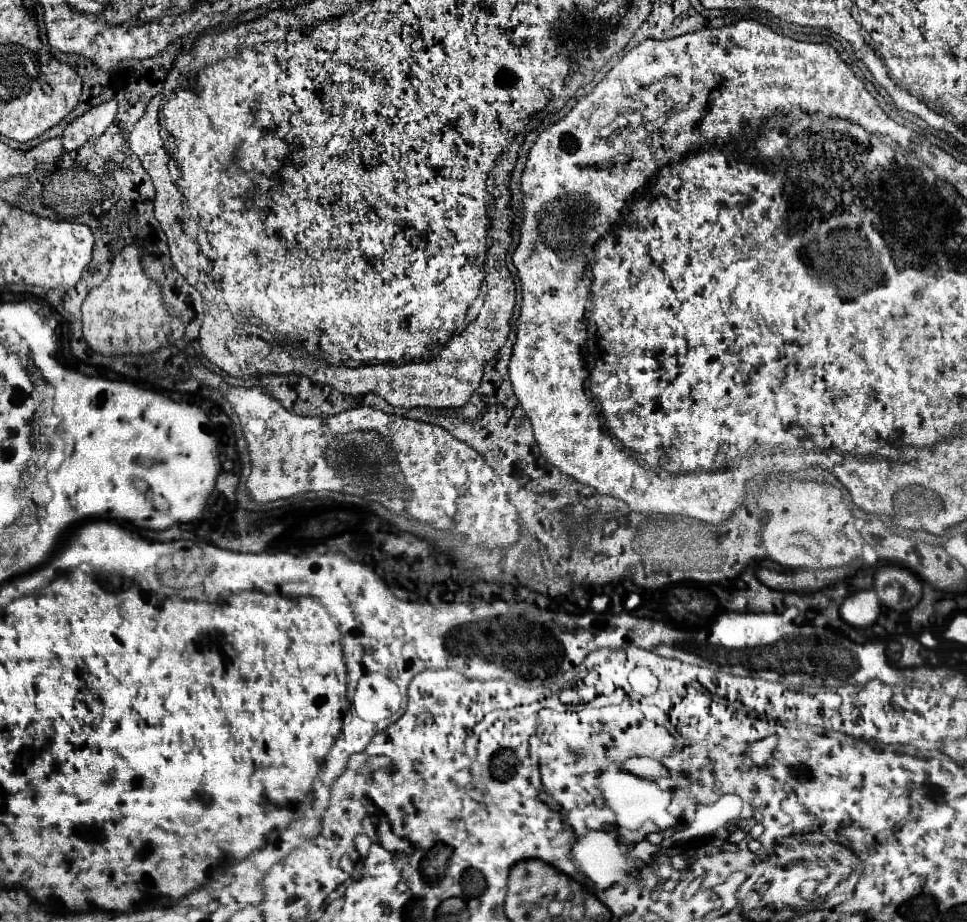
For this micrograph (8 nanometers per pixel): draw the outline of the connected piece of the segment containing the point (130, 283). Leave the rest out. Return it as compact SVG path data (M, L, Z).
M133 245L123 247L123 251L113 259L109 277L95 289L89 291L87 299L83 301L83 337L87 339L87 345L101 355L143 355L147 351L155 351L159 347L173 345L177 339L183 339L185 325L179 317L167 311L163 305L161 287L145 275L141 267L141 251Z

